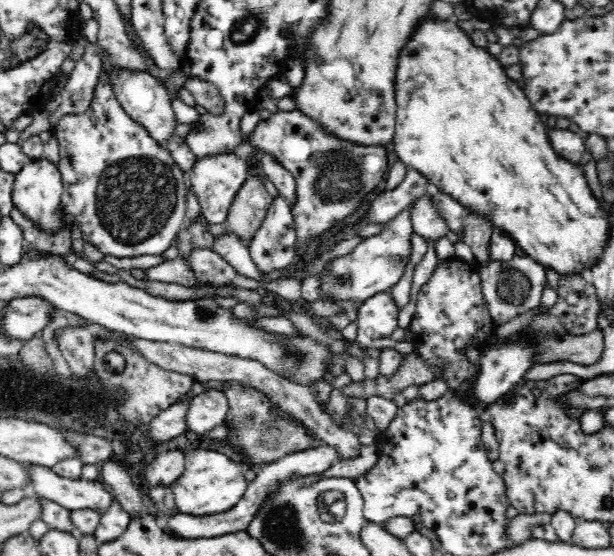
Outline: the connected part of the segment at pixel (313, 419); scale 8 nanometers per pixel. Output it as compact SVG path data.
M138 338L132 340L122 339L121 342L126 345L134 345L138 351L142 351L146 355L146 359L158 363L160 367L175 370L179 373L188 373L198 382L235 380L242 382L243 386L254 387L266 393L283 410L298 418L304 425L313 430L318 438L323 440L330 448L335 448L336 460L338 461L348 460L348 462L352 462L362 454L362 446L358 441L358 436L354 432L344 429L326 411L322 410L322 405L316 400L316 396L308 385L302 385L282 377L282 375L256 359L239 357L200 347L189 347L180 343L149 341Z

